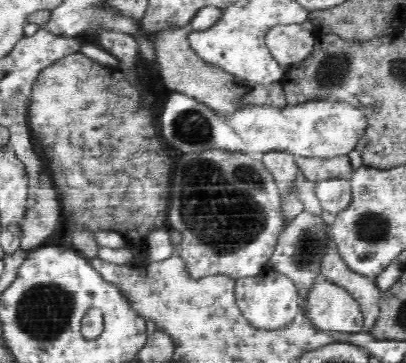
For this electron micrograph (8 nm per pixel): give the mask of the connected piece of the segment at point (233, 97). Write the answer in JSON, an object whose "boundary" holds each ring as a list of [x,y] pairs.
{"boundary":[[[189,26],[169,28],[169,30],[159,32],[154,40],[155,51],[157,51],[156,60],[166,88],[171,92],[181,92],[196,98],[224,118],[248,106],[243,98],[252,90],[253,84],[233,73],[225,72],[223,68],[215,64],[209,64],[199,56],[191,48],[187,39],[191,31]]]}

